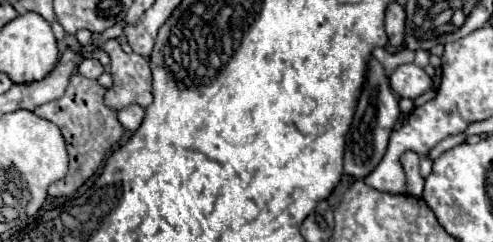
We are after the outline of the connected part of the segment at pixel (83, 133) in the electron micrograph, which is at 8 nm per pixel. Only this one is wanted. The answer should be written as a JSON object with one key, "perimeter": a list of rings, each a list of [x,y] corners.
{"perimeter":[[[75,72],[61,98],[51,100],[35,110],[37,116],[59,126],[69,152],[69,172],[63,180],[57,180],[49,186],[51,196],[69,196],[77,192],[95,174],[105,154],[121,140],[123,126],[117,120],[117,112],[105,104],[107,90],[109,88],[101,86],[97,80],[89,80]]]}

